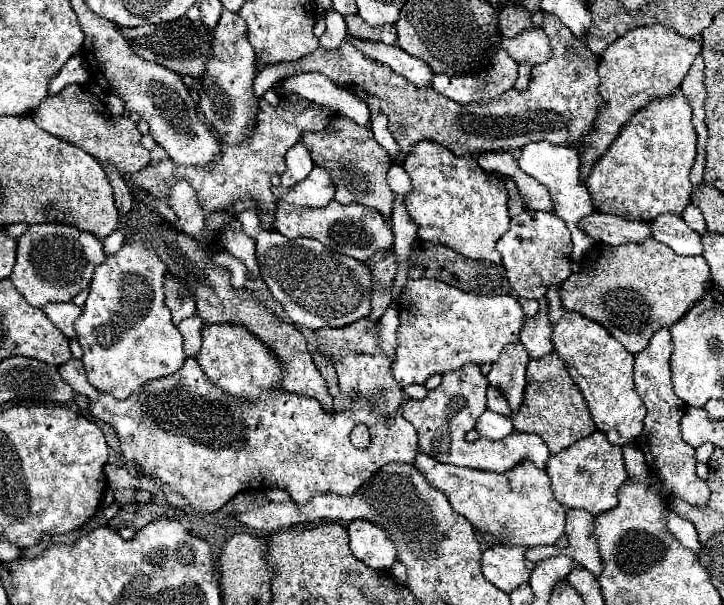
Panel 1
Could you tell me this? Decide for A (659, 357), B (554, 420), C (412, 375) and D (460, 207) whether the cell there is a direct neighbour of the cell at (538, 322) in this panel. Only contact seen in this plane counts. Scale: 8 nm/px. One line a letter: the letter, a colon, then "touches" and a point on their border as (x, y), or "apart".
A: apart
B: touches (542, 356)
C: touches (521, 329)
D: apart

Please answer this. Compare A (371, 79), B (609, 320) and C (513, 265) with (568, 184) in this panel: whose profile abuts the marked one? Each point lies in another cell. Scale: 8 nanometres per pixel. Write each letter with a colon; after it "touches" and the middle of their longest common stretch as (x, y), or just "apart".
A: touches (537, 141)
B: touches (587, 253)
C: touches (568, 231)

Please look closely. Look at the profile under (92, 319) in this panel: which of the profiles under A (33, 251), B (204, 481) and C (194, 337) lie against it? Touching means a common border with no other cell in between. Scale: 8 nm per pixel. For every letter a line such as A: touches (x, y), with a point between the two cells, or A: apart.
A: touches (94, 271)
B: touches (144, 384)
C: touches (182, 340)

